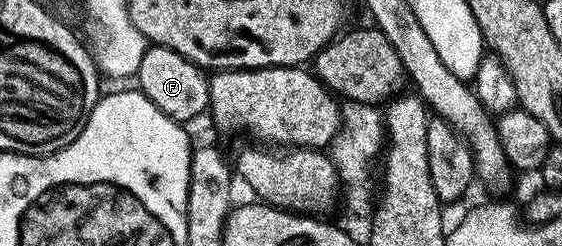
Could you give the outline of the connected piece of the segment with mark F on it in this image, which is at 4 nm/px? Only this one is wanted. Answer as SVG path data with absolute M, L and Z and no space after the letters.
M164 47L148 48L147 54L139 60L135 81L139 84L138 96L148 101L161 115L165 115L180 127L187 127L190 121L204 116L207 111L207 83L199 66Z

